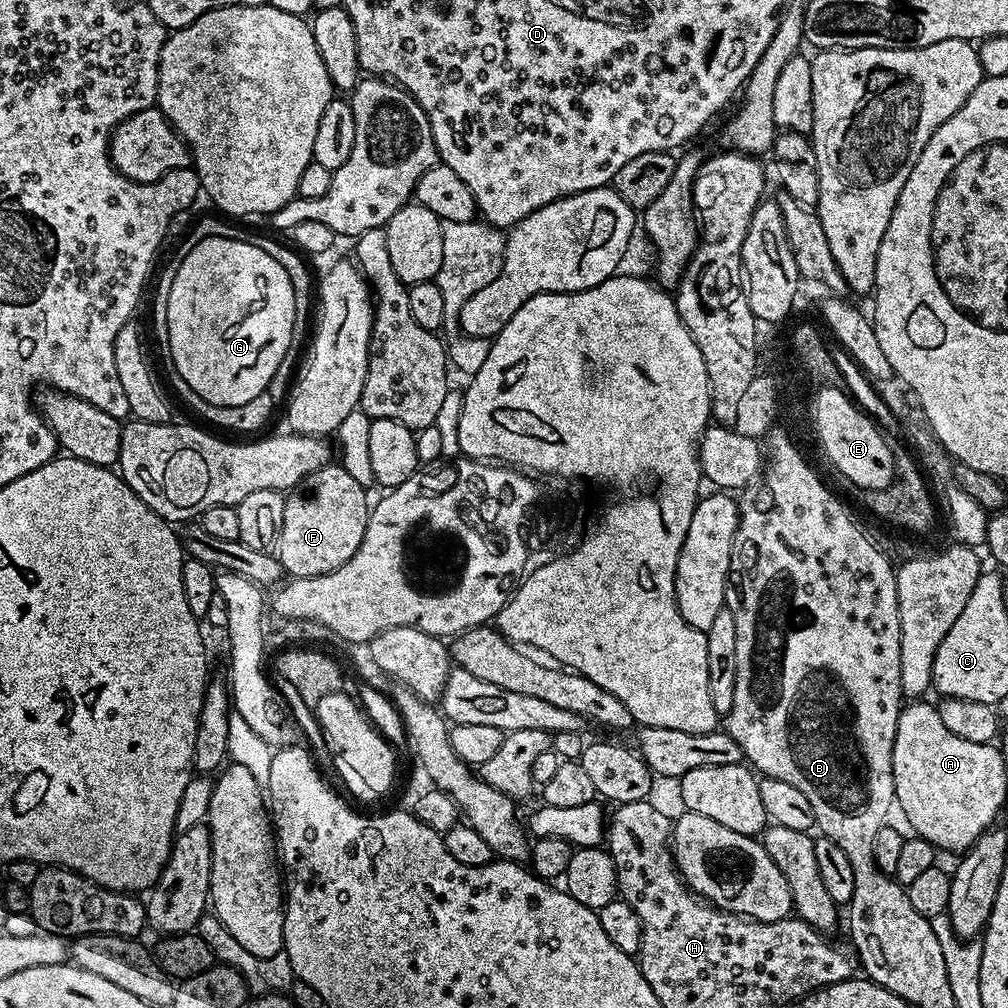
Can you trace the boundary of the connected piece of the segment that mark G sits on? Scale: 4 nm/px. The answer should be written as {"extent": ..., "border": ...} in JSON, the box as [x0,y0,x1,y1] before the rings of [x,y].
{"extent":[166,236,298,408],"border":[[[225,236],[206,238],[205,241],[198,242],[189,253],[184,254],[182,264],[178,266],[178,274],[175,275],[174,284],[170,289],[166,344],[172,351],[172,364],[176,367],[175,375],[188,382],[195,393],[200,394],[206,402],[210,402],[214,406],[223,408],[242,406],[242,402],[251,402],[258,394],[268,391],[278,366],[293,351],[292,335],[296,332],[296,323],[298,323],[298,317],[294,306],[294,286],[290,282],[290,274],[286,274],[286,270],[282,270],[281,264],[274,262],[274,258],[270,258],[270,254],[266,254],[266,250],[254,246],[251,239],[235,240]]]}

